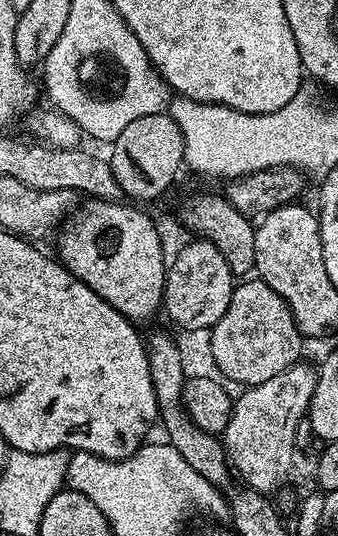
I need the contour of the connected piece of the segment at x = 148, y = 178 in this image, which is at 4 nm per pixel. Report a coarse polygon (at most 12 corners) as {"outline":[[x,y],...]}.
{"outline":[[143,115],[111,142],[122,194],[161,197],[183,169],[179,123]]}

